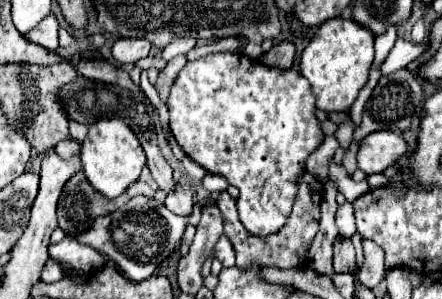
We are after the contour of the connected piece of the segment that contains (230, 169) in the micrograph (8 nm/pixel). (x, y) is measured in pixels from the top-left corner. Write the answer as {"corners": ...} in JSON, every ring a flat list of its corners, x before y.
{"corners":[[214,53,188,61,176,77,166,101,170,113,170,131,184,153,204,167,238,187,238,213,242,225,252,235,270,235,278,231,294,205,298,179,306,171,306,159,322,145,324,133,314,111,314,95,308,81,296,69,268,67,242,53]]}

